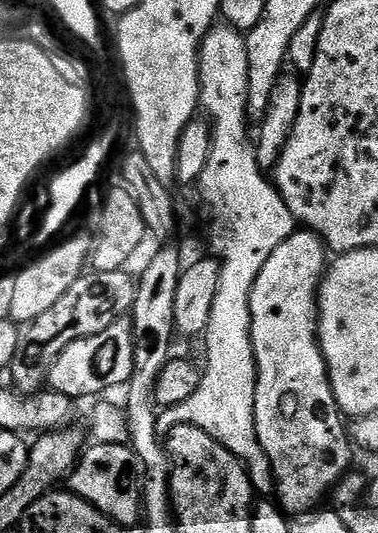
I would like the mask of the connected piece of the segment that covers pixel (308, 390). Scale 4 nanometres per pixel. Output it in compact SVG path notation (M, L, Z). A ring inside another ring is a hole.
M302 228L286 239L264 260L263 267L259 270L252 284L250 292L250 343L254 349L254 359L258 365L258 383L256 384L256 396L254 397L254 427L256 436L272 464L274 473L274 485L276 487L276 502L287 515L305 516L315 509L314 506L322 497L329 495L337 486L338 481L351 469L350 450L352 451L352 438L345 426L343 415L340 413L334 393L330 387L330 371L326 369L326 358L322 355L322 345L318 343L317 323L317 298L318 287L322 282L322 275L328 265L327 251L324 243L317 234Z

